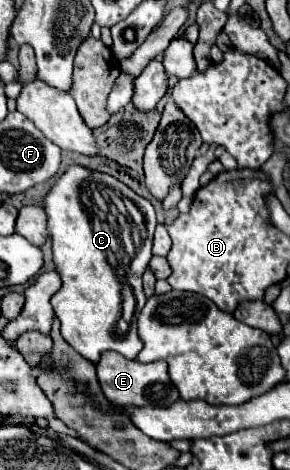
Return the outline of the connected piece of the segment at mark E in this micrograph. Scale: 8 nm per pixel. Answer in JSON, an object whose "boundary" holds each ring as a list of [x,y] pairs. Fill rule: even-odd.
{"boundary":[[[105,351],[97,363],[97,379],[103,389],[103,395],[119,407],[169,407],[179,399],[179,391],[167,375],[167,363],[139,363],[137,359],[129,361],[119,353]]]}

